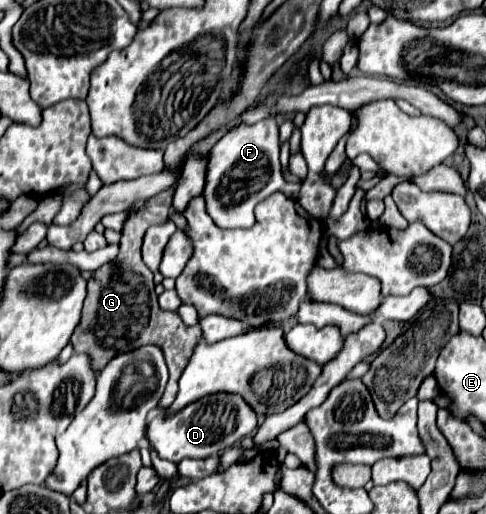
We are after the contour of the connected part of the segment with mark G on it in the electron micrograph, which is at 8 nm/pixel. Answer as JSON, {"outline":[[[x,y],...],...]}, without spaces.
{"outline":[[[175,185],[149,199],[149,205],[141,211],[131,215],[125,221],[125,227],[121,231],[121,251],[115,263],[107,263],[99,267],[93,277],[89,279],[87,285],[87,299],[83,305],[83,317],[79,327],[75,329],[71,337],[71,345],[75,347],[77,353],[85,353],[91,359],[93,371],[101,371],[115,355],[133,351],[141,345],[157,345],[163,351],[163,357],[169,367],[169,383],[165,387],[163,399],[159,401],[159,409],[169,409],[171,403],[175,401],[177,395],[177,381],[189,363],[189,357],[193,355],[193,349],[201,341],[201,327],[187,327],[179,313],[163,311],[157,305],[157,295],[155,295],[155,285],[153,285],[153,273],[143,267],[141,261],[141,241],[143,233],[151,225],[161,225],[169,219],[169,209],[171,209],[171,193]]]}

